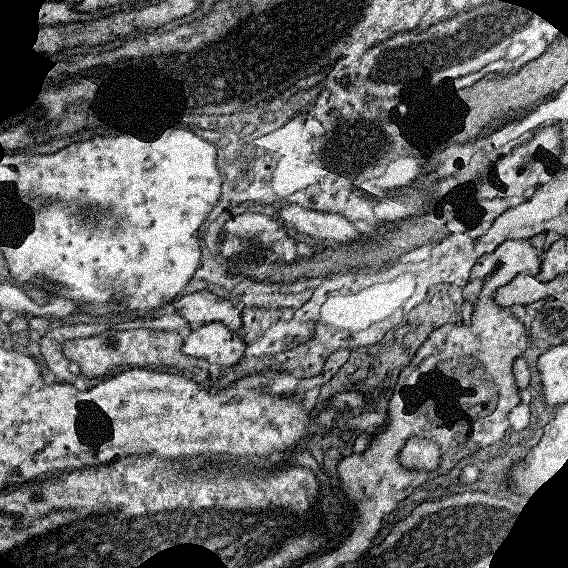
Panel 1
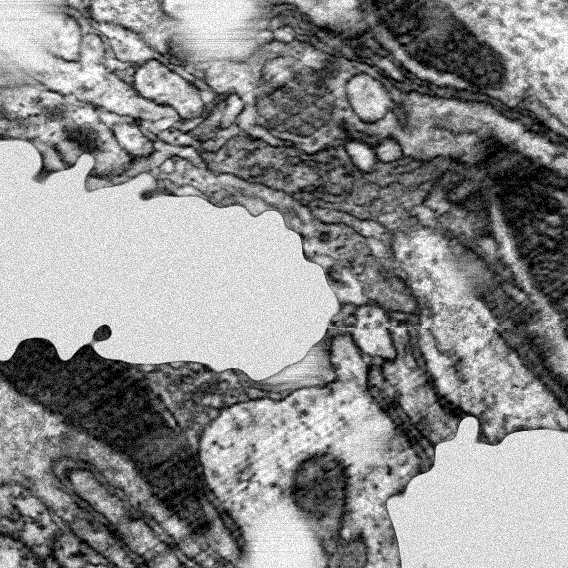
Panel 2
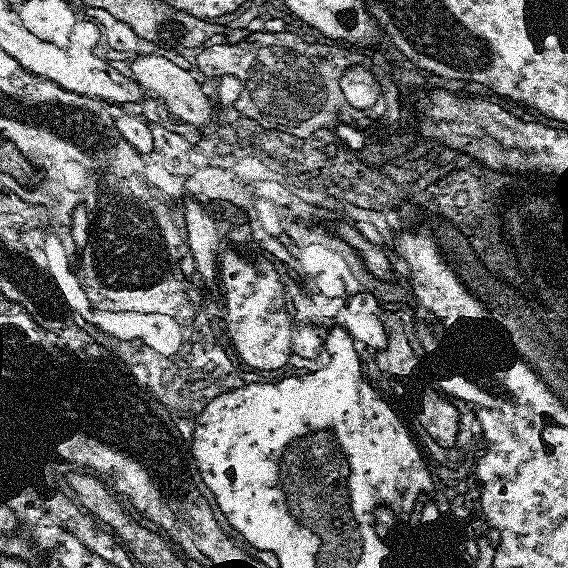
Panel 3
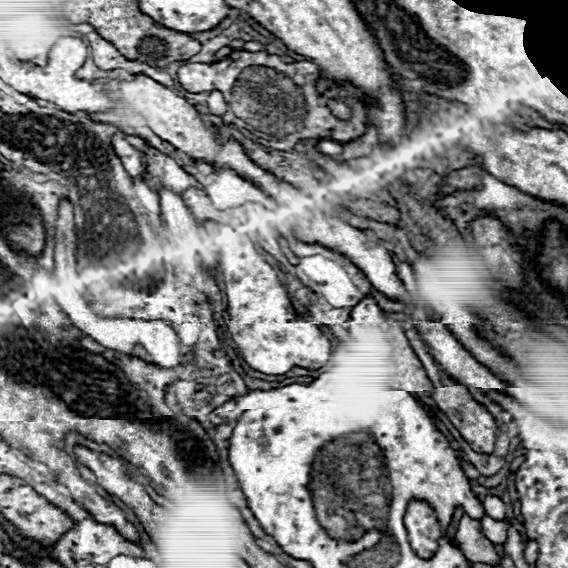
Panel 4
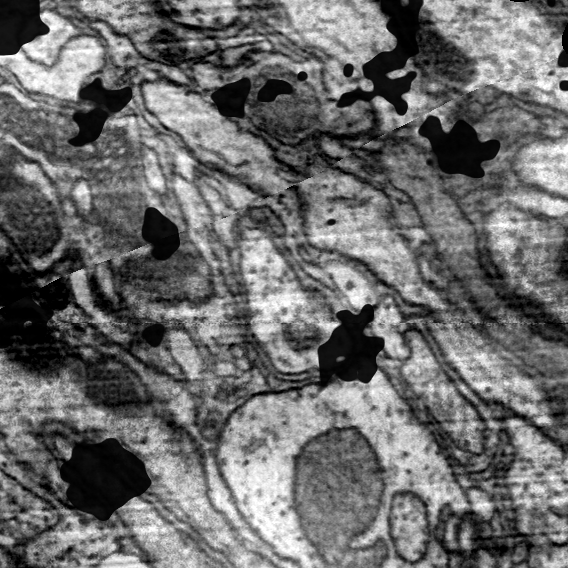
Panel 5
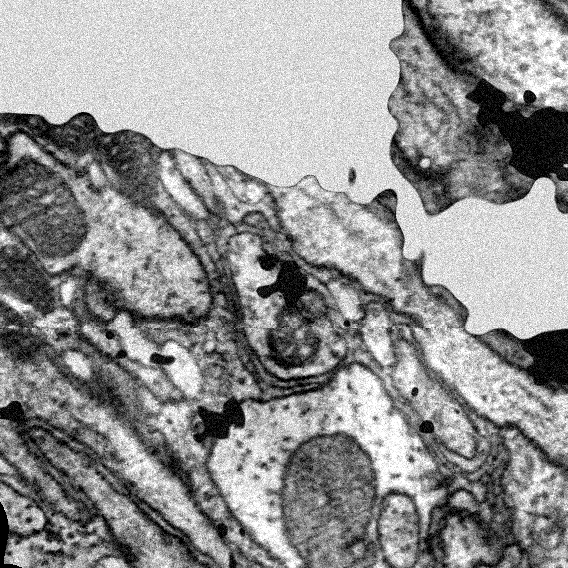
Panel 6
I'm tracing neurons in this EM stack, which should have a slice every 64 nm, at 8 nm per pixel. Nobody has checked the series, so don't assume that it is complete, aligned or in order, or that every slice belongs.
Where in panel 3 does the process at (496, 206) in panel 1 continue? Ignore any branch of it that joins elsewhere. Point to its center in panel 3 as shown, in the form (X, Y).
(135, 130)

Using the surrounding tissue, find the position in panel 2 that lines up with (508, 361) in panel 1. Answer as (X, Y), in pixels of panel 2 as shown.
(240, 68)

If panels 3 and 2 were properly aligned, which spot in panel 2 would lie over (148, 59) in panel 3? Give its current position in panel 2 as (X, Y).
(156, 72)

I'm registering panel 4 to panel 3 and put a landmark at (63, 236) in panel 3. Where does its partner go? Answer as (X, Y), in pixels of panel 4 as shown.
(45, 255)

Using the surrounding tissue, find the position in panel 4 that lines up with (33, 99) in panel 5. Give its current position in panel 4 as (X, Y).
(19, 99)

